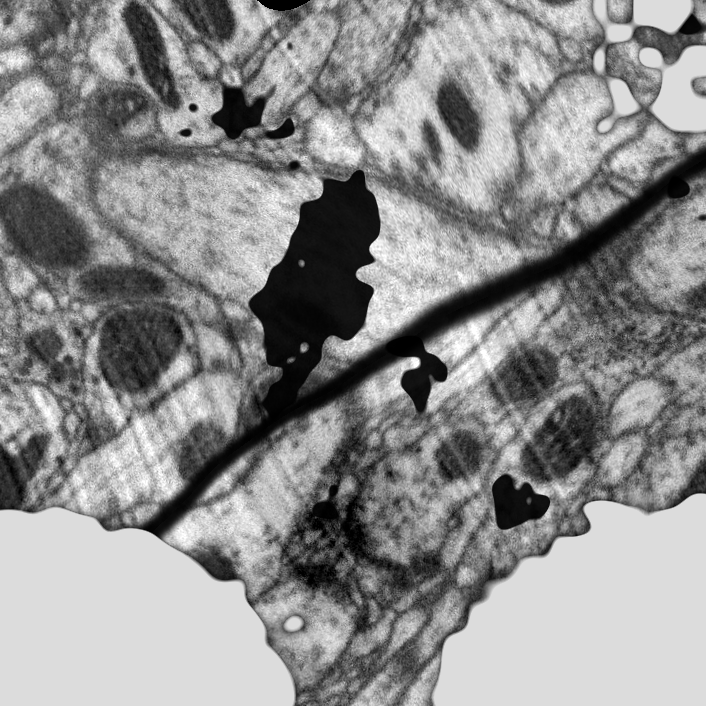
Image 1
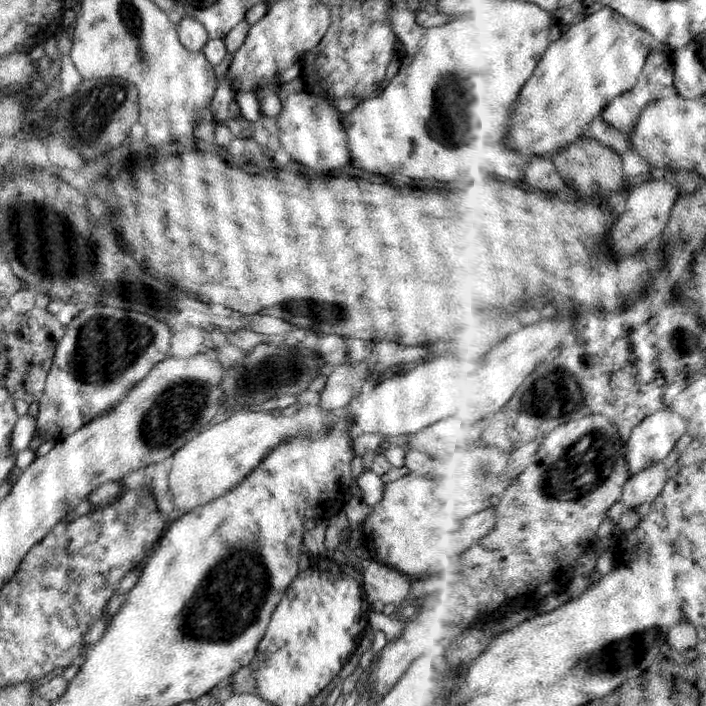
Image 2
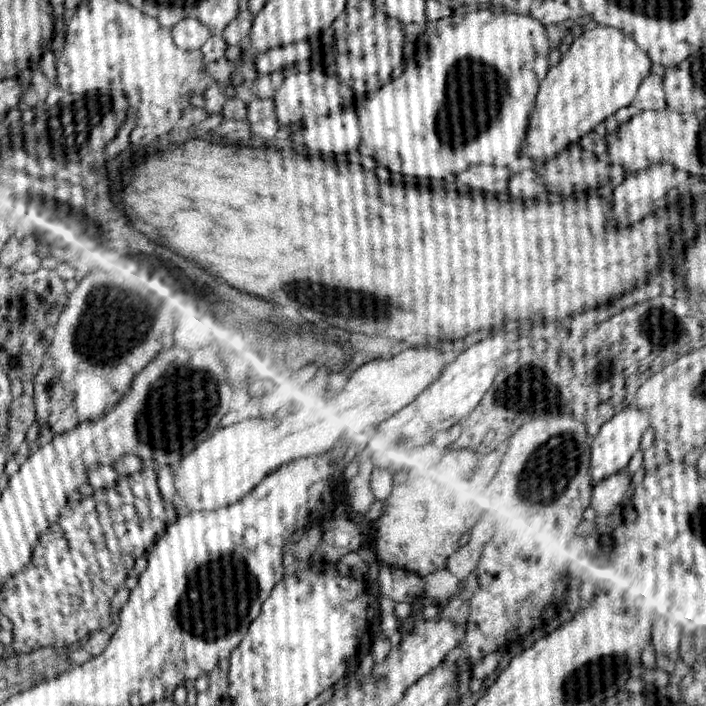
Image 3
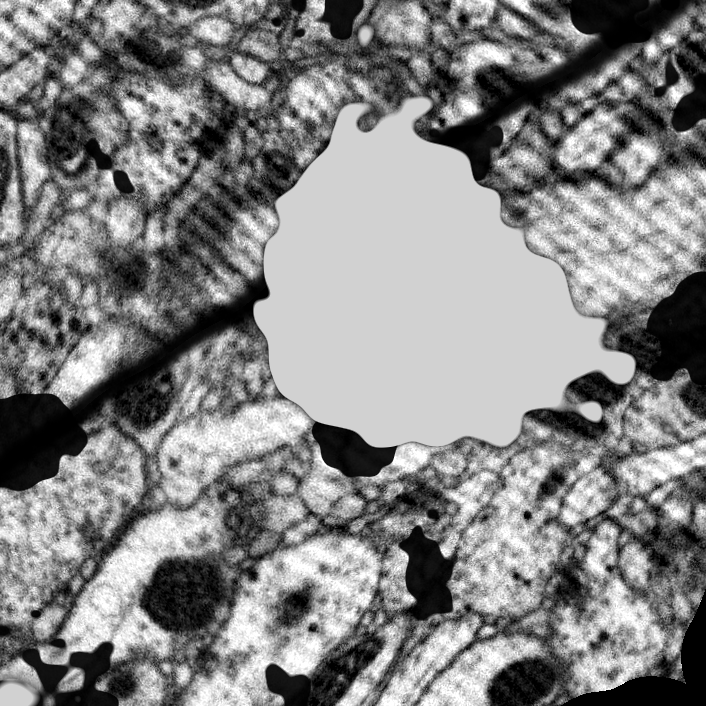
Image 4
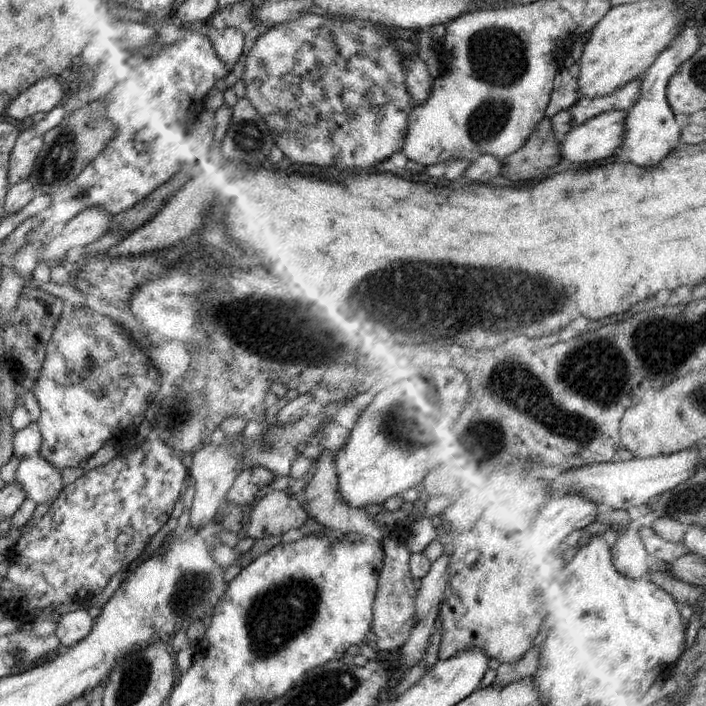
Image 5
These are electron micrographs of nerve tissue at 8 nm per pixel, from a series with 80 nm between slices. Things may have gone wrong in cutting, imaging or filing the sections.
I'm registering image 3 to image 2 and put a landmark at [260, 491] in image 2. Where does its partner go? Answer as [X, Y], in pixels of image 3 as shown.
[256, 508]

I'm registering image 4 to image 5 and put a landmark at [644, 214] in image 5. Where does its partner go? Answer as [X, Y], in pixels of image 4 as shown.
[622, 236]

